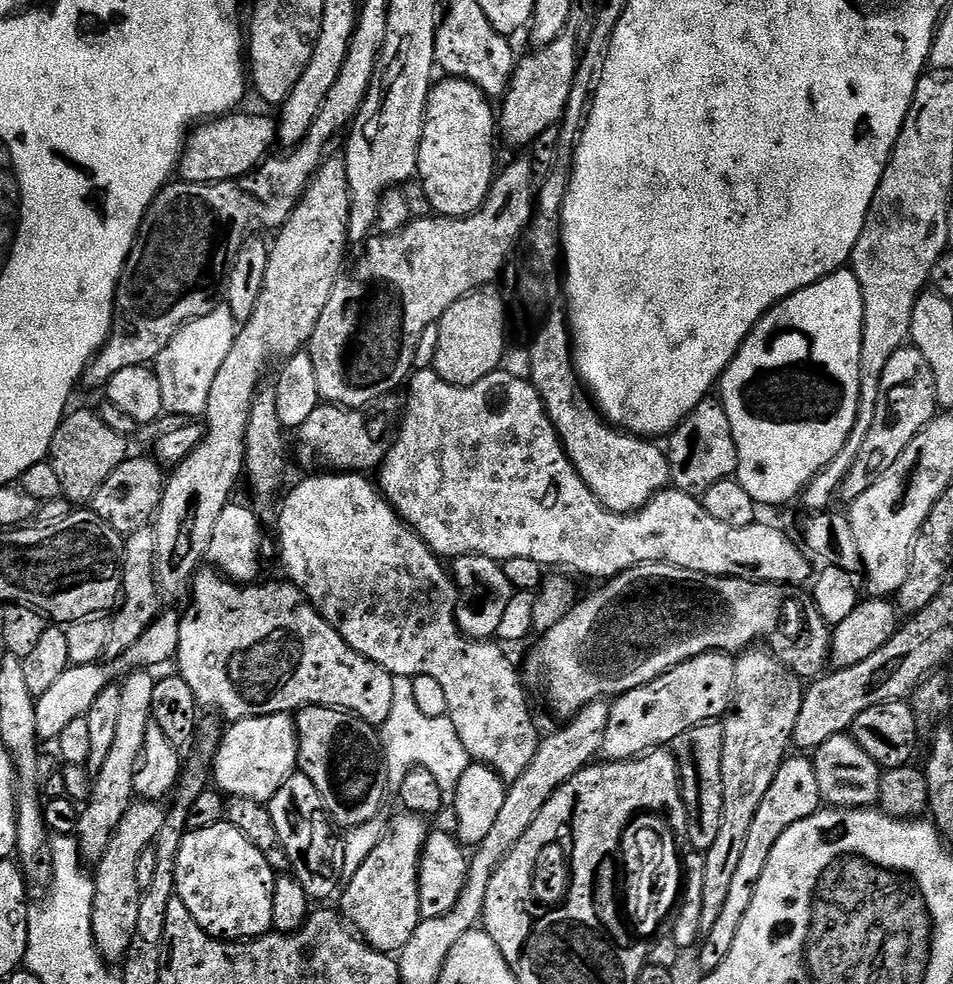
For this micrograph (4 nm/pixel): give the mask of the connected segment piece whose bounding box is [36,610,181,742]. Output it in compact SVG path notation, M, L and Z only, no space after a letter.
M161 611L155 622L138 638L138 642L134 642L134 646L130 646L130 650L120 655L118 660L108 663L77 664L67 668L62 678L58 678L58 682L54 682L54 686L50 686L50 690L46 690L46 694L42 694L36 700L39 739L44 742L55 741L62 734L62 730L70 726L70 722L84 718L104 688L119 681L122 673L127 674L133 669L156 670L159 664L164 664L167 660L171 661L178 650L180 617L179 611Z

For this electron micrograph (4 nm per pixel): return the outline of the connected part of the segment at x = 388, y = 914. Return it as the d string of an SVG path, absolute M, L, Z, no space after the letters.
M406 811L399 815L387 821L381 841L338 896L339 911L360 939L389 954L400 953L420 925L420 855L430 831L425 817Z

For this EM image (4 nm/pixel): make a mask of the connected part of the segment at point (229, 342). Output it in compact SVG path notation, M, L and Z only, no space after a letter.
M218 306L210 314L183 324L178 334L170 338L166 350L154 361L154 371L162 385L165 413L184 416L180 418L200 418L207 413L210 386L214 386L214 378L222 362L226 362L226 354L230 354L230 346L234 346L237 331L238 322L232 311Z

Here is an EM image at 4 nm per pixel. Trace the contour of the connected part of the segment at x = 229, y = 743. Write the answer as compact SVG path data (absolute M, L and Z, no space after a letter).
M279 712L273 716L248 716L237 720L223 733L214 761L214 784L229 797L241 796L267 802L297 771L296 755L300 742L296 738L296 721Z

